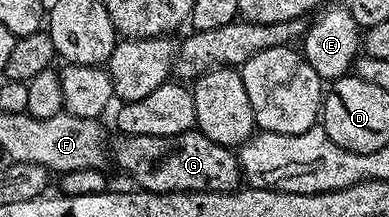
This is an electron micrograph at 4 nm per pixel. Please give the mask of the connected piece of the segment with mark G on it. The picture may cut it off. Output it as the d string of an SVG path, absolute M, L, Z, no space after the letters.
M195 129L170 137L126 135L110 143L110 159L117 163L141 191L165 195L171 191L213 191L221 195L242 187L240 156Z

